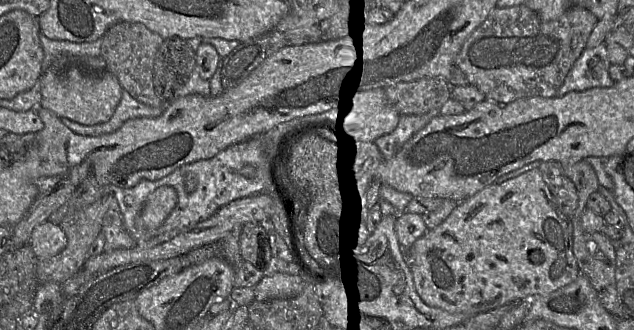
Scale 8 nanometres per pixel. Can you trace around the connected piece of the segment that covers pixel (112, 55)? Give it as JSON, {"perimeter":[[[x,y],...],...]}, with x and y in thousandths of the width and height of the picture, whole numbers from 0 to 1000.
{"perimeter":[[[185,67],[161,109],[158,167],[167,188],[167,212],[178,221],[191,264],[219,309],[260,327],[260,312],[244,279],[241,255],[243,176],[257,115],[218,67]]]}

